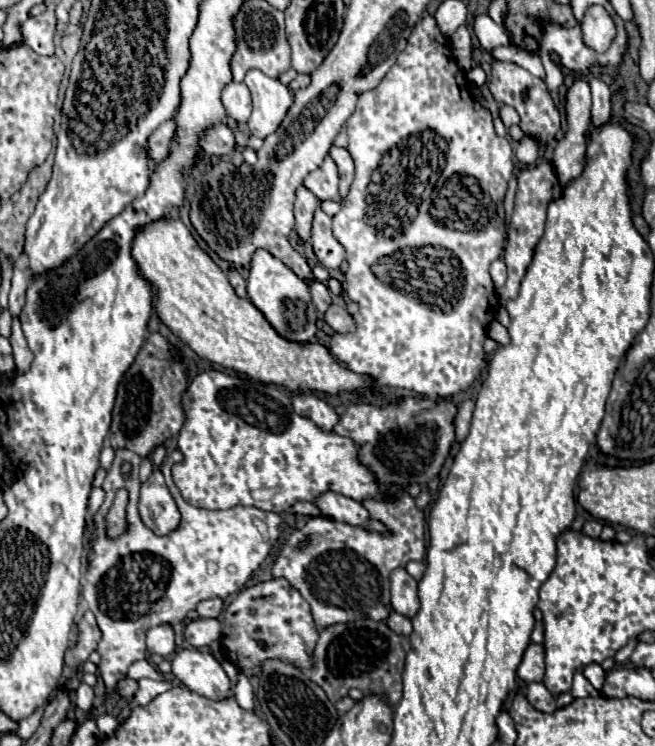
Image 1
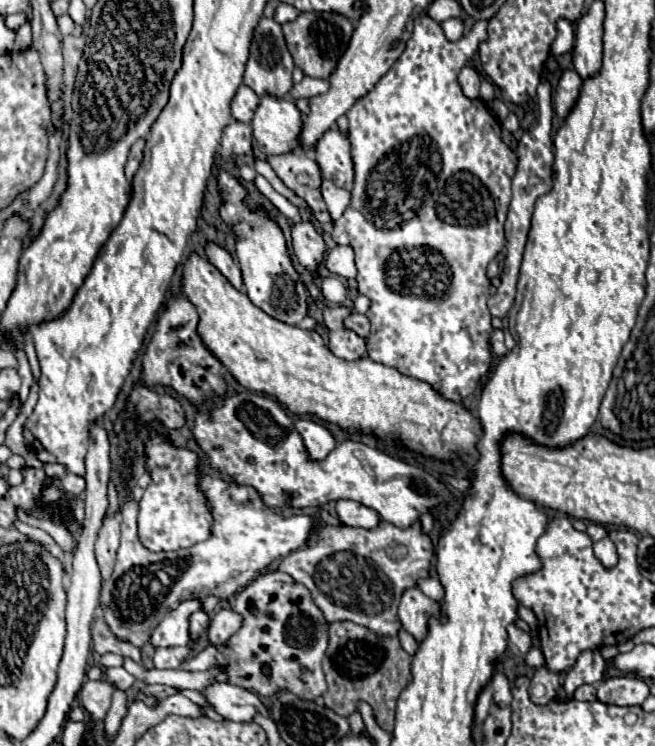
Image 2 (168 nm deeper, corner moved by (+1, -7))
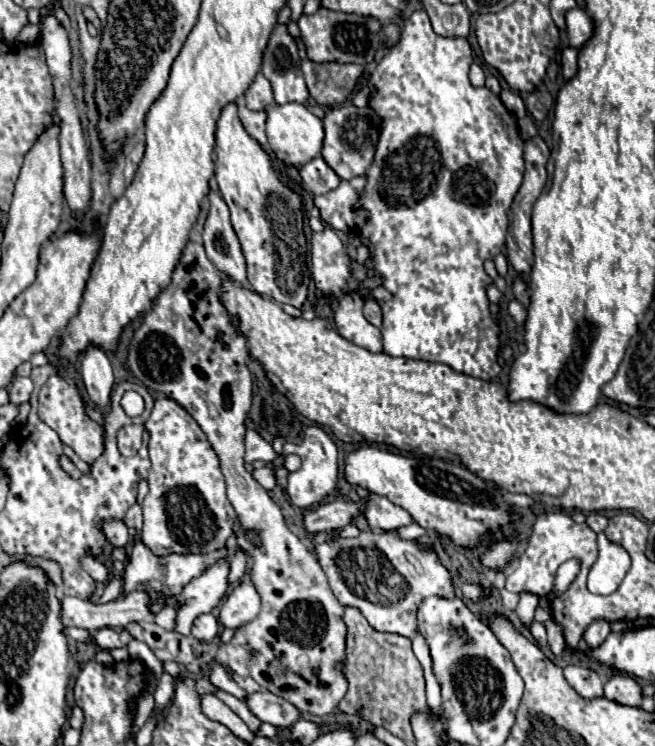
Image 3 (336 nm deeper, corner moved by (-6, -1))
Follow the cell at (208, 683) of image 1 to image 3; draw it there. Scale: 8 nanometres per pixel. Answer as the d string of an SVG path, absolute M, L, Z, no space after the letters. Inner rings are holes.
M268 690L248 694L242 702L260 722L268 722L276 728L290 728L300 718L300 712L290 702Z

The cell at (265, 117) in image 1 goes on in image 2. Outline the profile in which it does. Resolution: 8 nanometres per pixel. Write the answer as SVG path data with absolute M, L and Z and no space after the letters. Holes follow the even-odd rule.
M263 96L251 122L253 136L265 156L289 154L299 148L301 112L291 98Z

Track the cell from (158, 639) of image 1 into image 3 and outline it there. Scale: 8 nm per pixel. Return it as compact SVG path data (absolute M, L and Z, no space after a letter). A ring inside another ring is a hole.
M218 562L208 570L208 574L202 574L200 578L194 578L180 594L180 606L176 608L176 626L174 630L182 636L190 636L190 626L196 616L204 612L212 612L216 604L224 598L228 590L228 562Z

